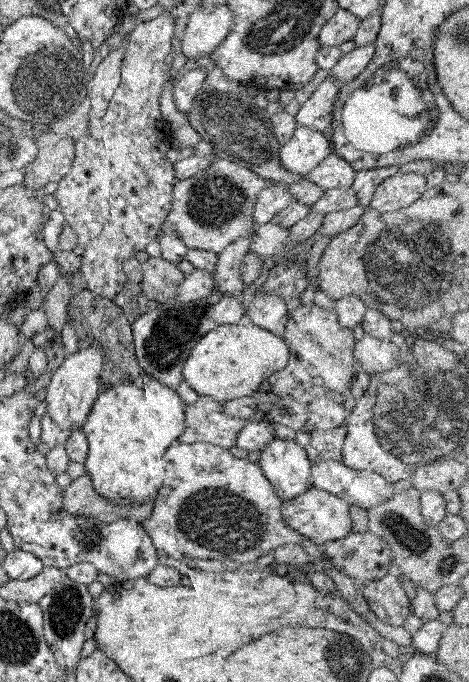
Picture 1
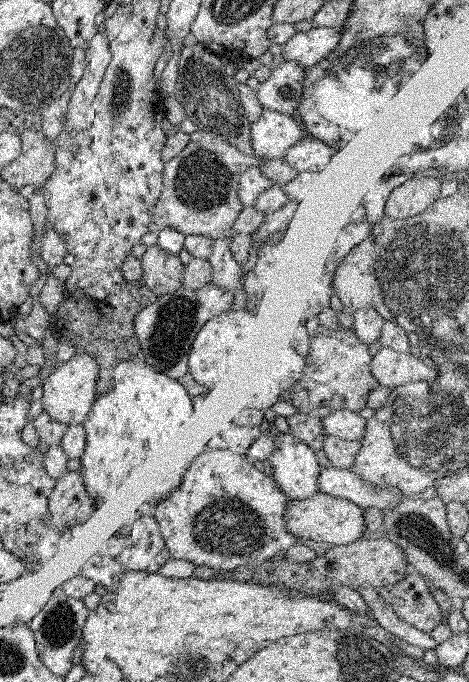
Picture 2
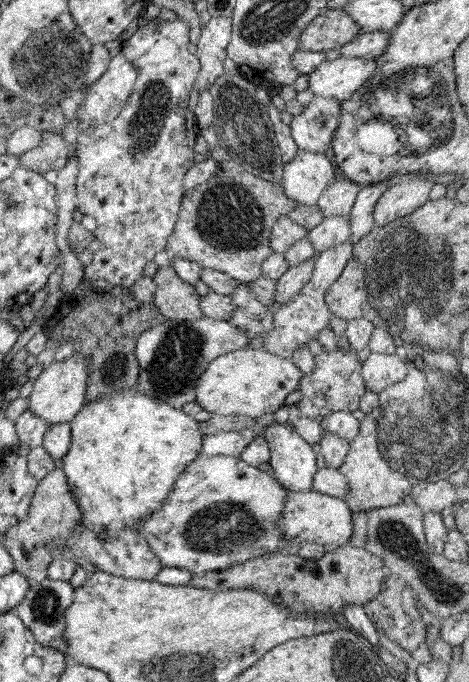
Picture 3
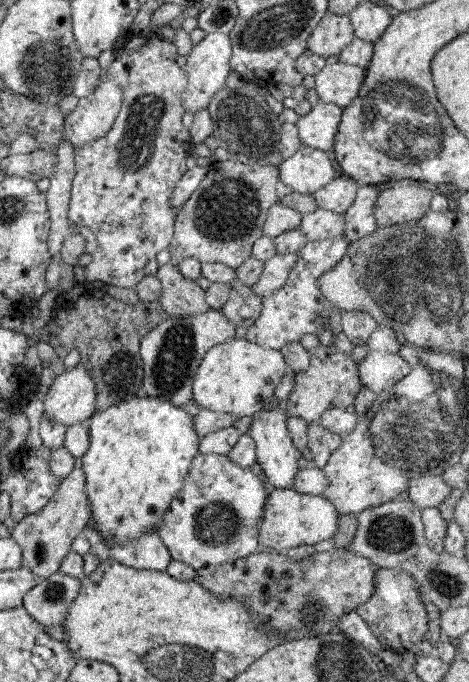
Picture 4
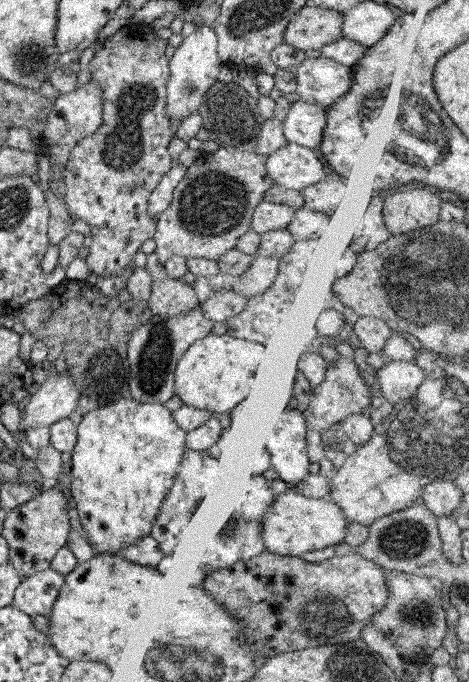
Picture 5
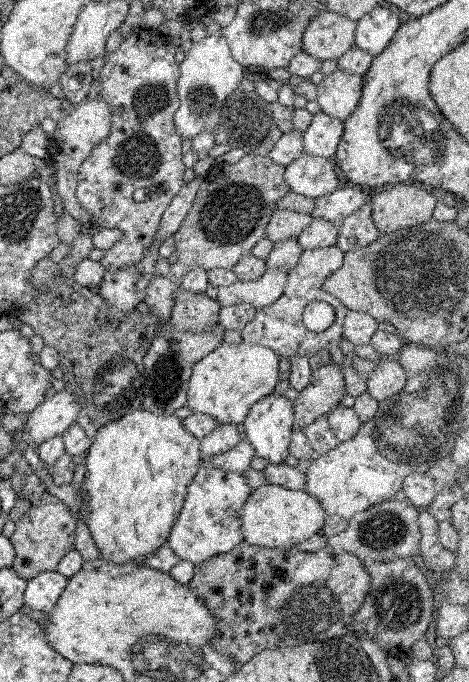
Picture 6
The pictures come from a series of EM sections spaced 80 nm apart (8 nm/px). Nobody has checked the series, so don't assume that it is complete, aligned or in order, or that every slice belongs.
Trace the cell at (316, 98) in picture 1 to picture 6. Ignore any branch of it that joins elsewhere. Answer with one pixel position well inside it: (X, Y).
(322, 139)

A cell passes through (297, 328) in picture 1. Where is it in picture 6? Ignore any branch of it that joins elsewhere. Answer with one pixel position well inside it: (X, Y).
(327, 384)

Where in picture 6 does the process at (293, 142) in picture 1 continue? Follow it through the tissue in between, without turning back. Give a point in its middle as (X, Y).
(312, 176)

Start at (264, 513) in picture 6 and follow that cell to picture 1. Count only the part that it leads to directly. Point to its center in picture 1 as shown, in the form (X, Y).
(319, 515)

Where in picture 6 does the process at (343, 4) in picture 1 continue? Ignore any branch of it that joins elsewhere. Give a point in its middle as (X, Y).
(375, 31)

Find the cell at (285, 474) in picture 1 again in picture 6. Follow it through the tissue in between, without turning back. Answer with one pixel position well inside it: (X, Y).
(270, 427)

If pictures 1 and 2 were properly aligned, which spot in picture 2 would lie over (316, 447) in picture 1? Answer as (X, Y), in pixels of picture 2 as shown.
(327, 458)

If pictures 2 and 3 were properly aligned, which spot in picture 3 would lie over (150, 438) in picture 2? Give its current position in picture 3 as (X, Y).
(143, 463)

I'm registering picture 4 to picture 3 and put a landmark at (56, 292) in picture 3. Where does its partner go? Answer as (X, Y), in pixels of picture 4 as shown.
(52, 298)

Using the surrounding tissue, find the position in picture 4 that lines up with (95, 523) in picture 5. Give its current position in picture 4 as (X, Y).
(105, 527)

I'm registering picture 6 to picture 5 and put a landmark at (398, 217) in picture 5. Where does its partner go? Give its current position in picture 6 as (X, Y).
(388, 213)

